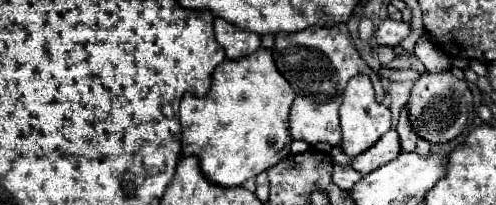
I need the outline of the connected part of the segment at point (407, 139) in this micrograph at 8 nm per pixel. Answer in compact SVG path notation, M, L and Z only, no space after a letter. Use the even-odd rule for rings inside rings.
M407 105L401 109L401 117L399 117L399 123L397 123L397 133L399 133L399 139L401 139L401 149L403 151L415 151L415 153L423 153L423 155L429 153L429 141L421 139L415 133L415 129L409 121Z

